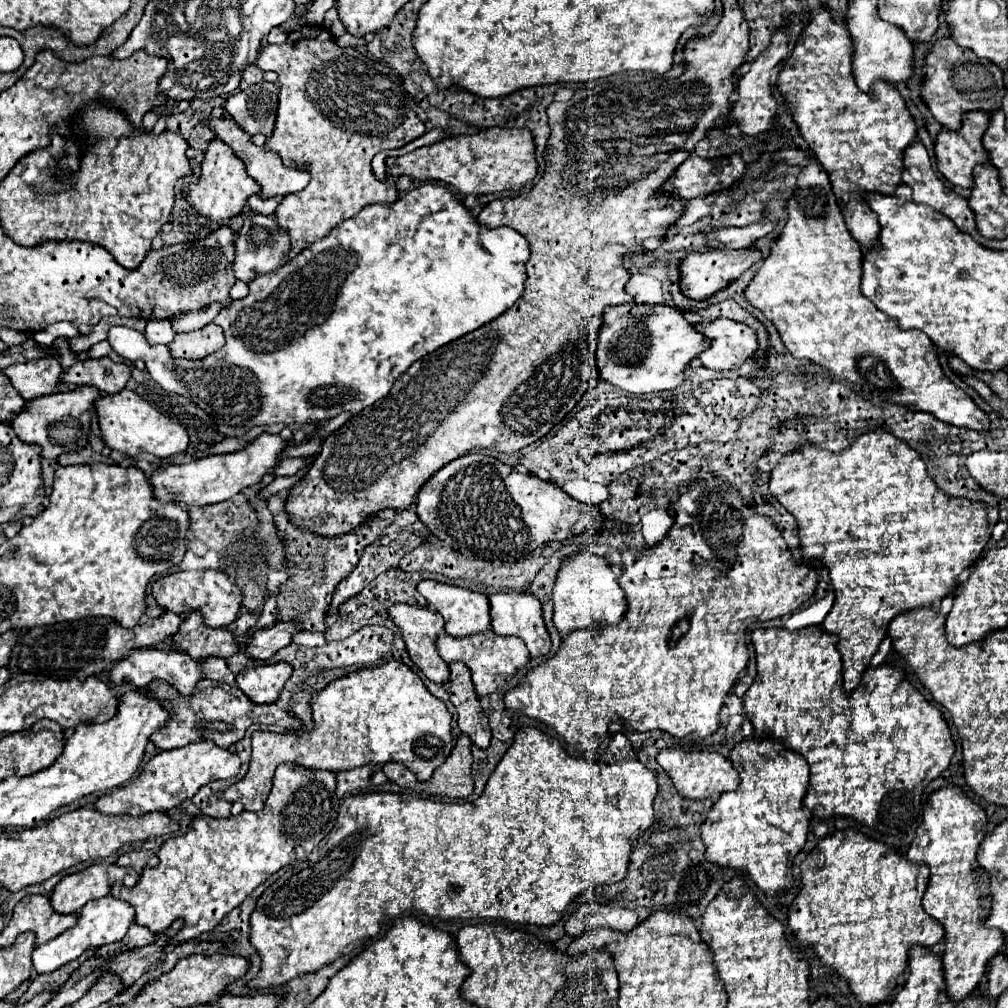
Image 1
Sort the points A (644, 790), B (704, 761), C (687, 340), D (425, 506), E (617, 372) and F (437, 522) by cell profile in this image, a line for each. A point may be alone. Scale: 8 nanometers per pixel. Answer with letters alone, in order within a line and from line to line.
A
B
C E
D F

